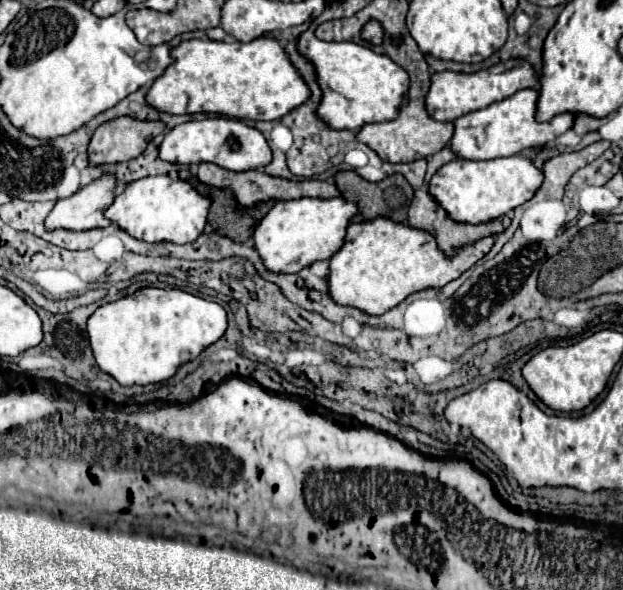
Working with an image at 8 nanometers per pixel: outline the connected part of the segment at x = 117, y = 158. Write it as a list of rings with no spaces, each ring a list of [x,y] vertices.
[[[119,116],[109,122],[103,122],[89,144],[89,162],[91,164],[113,164],[125,162],[139,156],[147,142],[157,134],[165,132],[161,120],[137,120],[133,116]]]

